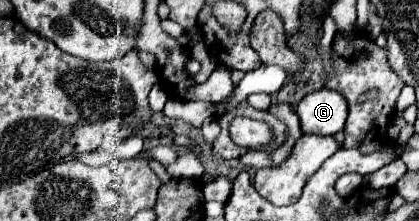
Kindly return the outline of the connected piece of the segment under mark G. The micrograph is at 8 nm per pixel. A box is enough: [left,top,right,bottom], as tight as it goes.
[297,88,347,136]

